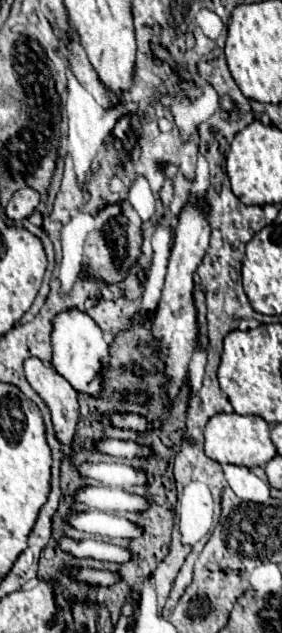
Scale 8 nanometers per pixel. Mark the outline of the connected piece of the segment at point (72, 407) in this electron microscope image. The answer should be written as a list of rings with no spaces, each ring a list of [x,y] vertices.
[[[28,358],[24,362],[24,374],[30,386],[42,396],[52,412],[52,422],[56,428],[56,438],[62,444],[64,454],[72,454],[72,440],[78,424],[78,392],[70,382],[60,376],[50,362],[40,358]]]

